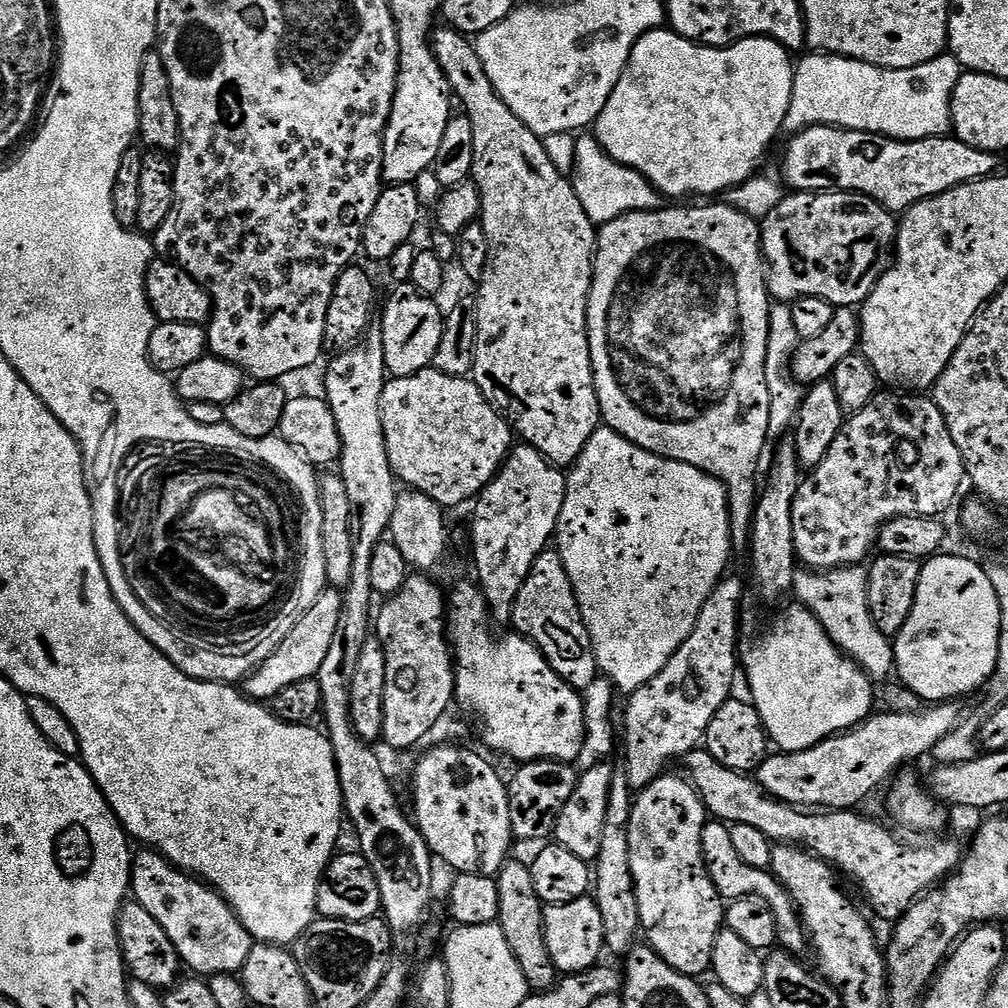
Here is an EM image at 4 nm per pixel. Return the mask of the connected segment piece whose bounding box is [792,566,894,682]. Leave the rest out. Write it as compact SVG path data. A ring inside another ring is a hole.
M800 566L797 567L792 587L795 599L816 615L832 641L868 673L873 681L884 682L893 675L894 644L889 636L878 630L870 614L867 567L813 570L807 566Z

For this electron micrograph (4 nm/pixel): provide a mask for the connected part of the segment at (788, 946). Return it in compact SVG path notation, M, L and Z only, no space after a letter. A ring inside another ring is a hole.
M709 819L702 830L704 865L710 874L710 878L716 883L716 888L720 891L721 897L728 902L743 896L766 898L766 902L770 902L770 910L774 910L779 947L785 952L800 954L800 951L806 948L806 933L804 923L800 920L796 901L792 899L792 896L780 884L780 881L772 875L771 871L746 866L746 862L742 862L742 858L738 858L738 854L734 850L734 842L730 842L728 830L729 825L713 819Z

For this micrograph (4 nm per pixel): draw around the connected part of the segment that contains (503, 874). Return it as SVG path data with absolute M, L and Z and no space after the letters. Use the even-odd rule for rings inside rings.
M516 858L500 867L495 877L498 886L498 923L502 934L506 934L506 942L510 950L514 950L514 958L518 958L518 966L526 978L529 989L548 990L557 983L558 973L550 958L550 950L546 950L546 934L544 933L544 905L538 898L538 890L534 890L532 869Z

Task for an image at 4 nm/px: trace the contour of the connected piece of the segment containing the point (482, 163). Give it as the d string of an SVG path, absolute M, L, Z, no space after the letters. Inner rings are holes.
M440 26L432 33L432 49L446 74L448 87L452 89L453 97L459 103L460 100L464 103L463 115L468 116L474 128L474 162L471 179L480 191L478 220L486 230L486 238L490 246L486 270L483 278L478 281L478 295L475 297L476 313L478 314L478 342L476 343L476 357L471 379L476 381L482 394L488 399L488 403L512 425L513 433L522 438L523 443L538 449L551 464L571 466L576 463L586 442L590 442L590 438L602 424L600 403L594 386L590 346L588 345L588 295L592 289L592 270L596 267L598 228L590 218L586 218L586 210L582 210L582 202L578 202L578 194L574 194L571 179L565 173L559 172L554 166L554 162L550 162L550 154L546 154L543 139L534 135L517 118L514 110L510 110L510 106L506 106L506 102L502 102L502 98L496 93L490 82L490 78L486 78L486 70L482 66L482 58L478 58L475 43L462 32L455 32L453 28L447 26Z

